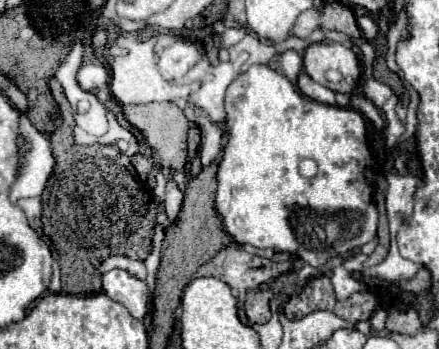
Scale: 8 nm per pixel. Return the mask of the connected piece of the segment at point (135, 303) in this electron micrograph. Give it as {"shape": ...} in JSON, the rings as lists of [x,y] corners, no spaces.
{"shape":[[[110,270],[102,274],[104,292],[120,302],[134,318],[142,320],[148,312],[148,288],[146,282],[130,276],[126,270]]]}

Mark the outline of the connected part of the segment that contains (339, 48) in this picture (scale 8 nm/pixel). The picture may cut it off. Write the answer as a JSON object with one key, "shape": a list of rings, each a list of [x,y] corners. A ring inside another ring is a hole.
{"shape":[[[312,44],[304,52],[304,72],[312,76],[318,84],[328,86],[334,92],[354,94],[360,80],[360,62],[358,56],[350,48],[344,48],[342,44]],[[310,56],[322,56],[322,58],[310,64]],[[330,70],[340,72],[342,80],[328,82],[326,74]]]}

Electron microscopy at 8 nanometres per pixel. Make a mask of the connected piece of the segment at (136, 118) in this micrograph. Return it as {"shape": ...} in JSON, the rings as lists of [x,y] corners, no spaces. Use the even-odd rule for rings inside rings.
{"shape":[[[152,102],[152,104],[128,104],[122,106],[124,118],[138,128],[154,152],[154,166],[156,168],[172,168],[172,170],[184,170],[186,166],[186,132],[190,128],[190,122],[186,124],[184,112],[172,104],[172,102]]]}

